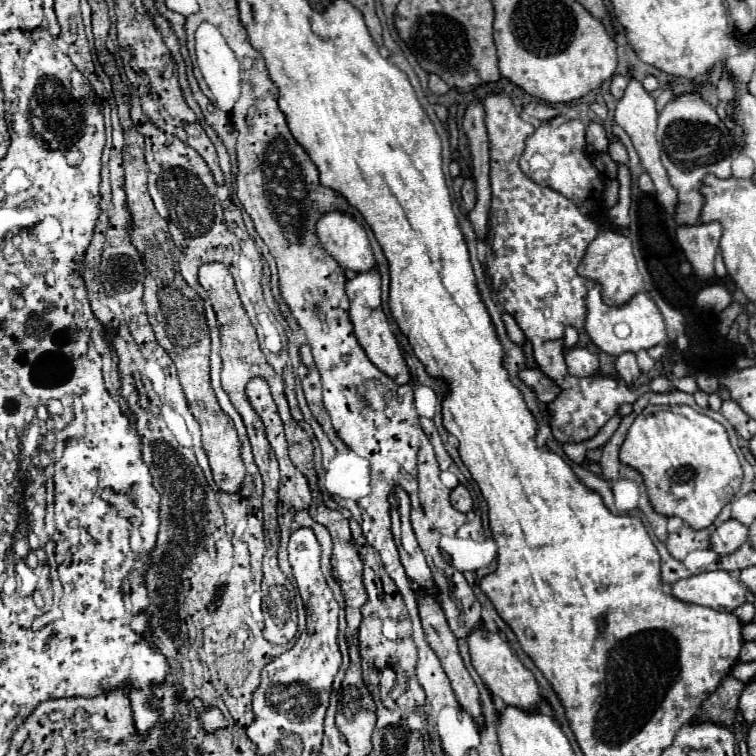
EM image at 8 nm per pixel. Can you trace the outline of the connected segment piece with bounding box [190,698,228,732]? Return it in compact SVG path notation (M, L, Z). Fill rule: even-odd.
M192 698L190 704L196 708L198 720L202 722L202 728L204 728L206 732L216 732L216 730L228 726L228 720L224 718L224 714L222 714L216 706L204 704L200 698Z

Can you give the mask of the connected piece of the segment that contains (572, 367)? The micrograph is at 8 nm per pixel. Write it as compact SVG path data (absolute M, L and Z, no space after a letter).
M572 348L566 352L568 372L572 376L594 376L598 372L598 356L592 354L588 348Z

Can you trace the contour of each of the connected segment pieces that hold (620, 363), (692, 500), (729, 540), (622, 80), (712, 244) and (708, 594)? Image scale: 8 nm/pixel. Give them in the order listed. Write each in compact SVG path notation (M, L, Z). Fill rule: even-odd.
M626 352L626 354L620 354L618 360L616 360L616 372L618 376L626 382L626 384L634 384L638 378L640 378L640 368L636 364L636 356L632 352Z
M646 406L630 426L620 456L624 464L634 466L644 476L654 510L664 516L678 516L692 528L708 528L742 486L742 466L726 428L690 406Z
M728 520L714 532L714 540L710 540L710 546L714 552L722 552L722 556L736 552L748 538L748 526L738 520Z
M616 74L616 76L612 78L610 92L612 92L612 96L614 96L616 100L620 100L620 98L622 98L622 94L624 94L624 90L626 90L626 84L628 84L628 78L626 78L626 76Z
M698 222L698 224L680 224L676 228L676 238L686 258L690 260L694 272L700 278L714 276L714 256L718 252L718 240L722 234L720 222Z
M714 570L678 580L672 596L692 604L708 606L718 612L732 612L746 602L746 586L726 570Z

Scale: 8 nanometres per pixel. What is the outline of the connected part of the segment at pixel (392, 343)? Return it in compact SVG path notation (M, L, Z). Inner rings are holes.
M376 268L370 272L356 274L352 280L346 284L346 292L350 298L350 318L354 324L354 334L358 336L358 342L362 344L366 356L372 360L372 364L382 370L386 376L390 376L396 384L408 384L410 382L410 372L404 362L404 356L398 348L398 342L388 326L386 314L382 312L382 300L380 300L380 274Z

